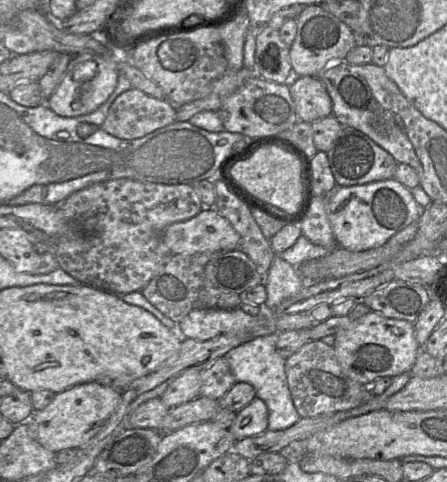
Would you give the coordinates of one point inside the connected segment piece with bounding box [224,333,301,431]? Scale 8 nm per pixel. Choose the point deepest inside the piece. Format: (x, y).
(257, 362)

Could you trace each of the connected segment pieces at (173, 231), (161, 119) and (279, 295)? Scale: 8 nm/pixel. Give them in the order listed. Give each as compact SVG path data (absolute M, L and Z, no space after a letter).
M205 207L196 216L169 225L163 243L170 254L197 254L238 249L241 237L214 207Z
M131 88L112 103L102 127L114 137L133 140L175 121L175 105Z
M275 254L265 279L267 299L265 306L274 308L284 299L298 293L305 285L299 275L299 267L295 268Z

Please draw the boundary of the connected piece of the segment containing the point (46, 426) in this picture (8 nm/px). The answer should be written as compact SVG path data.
M100 381L78 384L57 393L47 407L35 411L27 420L30 435L54 453L68 448L80 448L101 429L118 405L121 394L120 389Z

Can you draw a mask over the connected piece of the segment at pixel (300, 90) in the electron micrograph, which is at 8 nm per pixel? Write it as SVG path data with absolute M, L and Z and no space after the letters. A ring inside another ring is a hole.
M300 76L289 88L299 121L313 123L332 115L332 100L319 77Z

